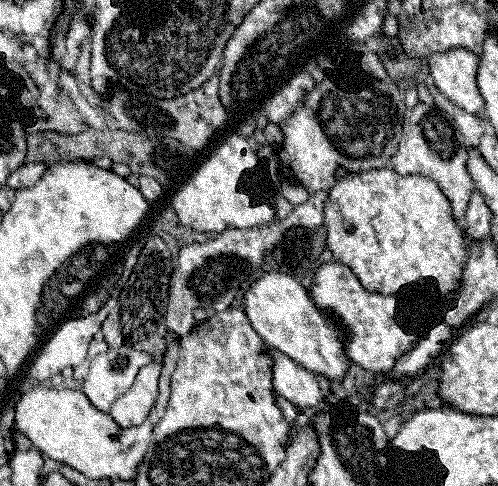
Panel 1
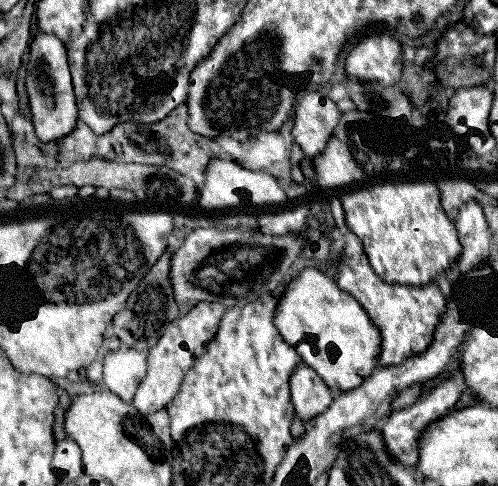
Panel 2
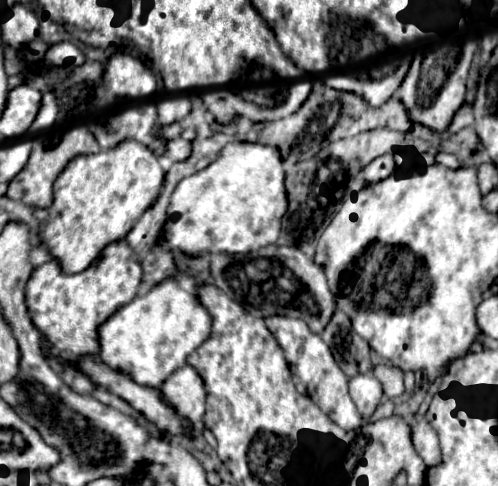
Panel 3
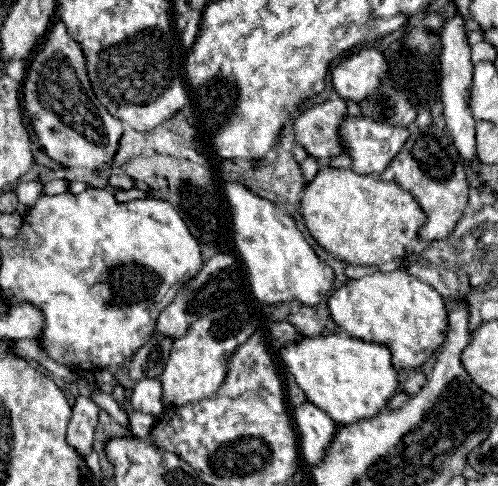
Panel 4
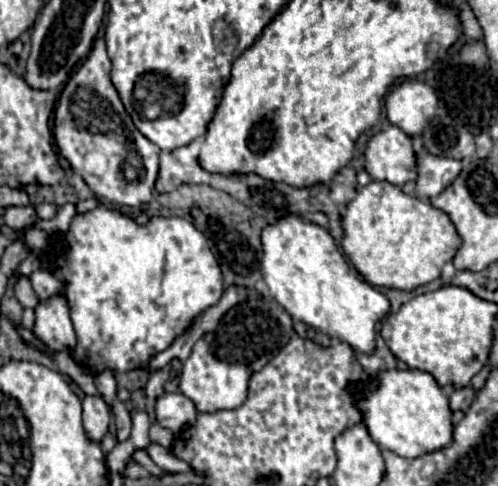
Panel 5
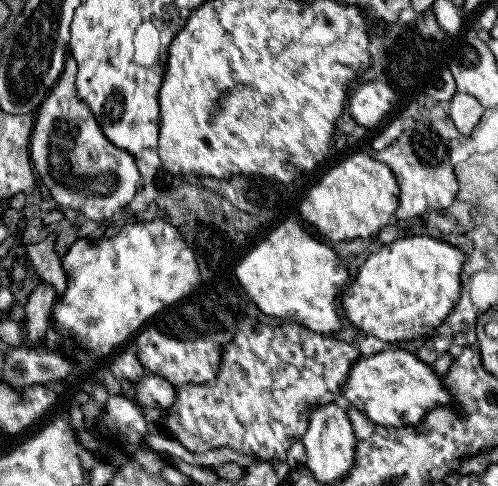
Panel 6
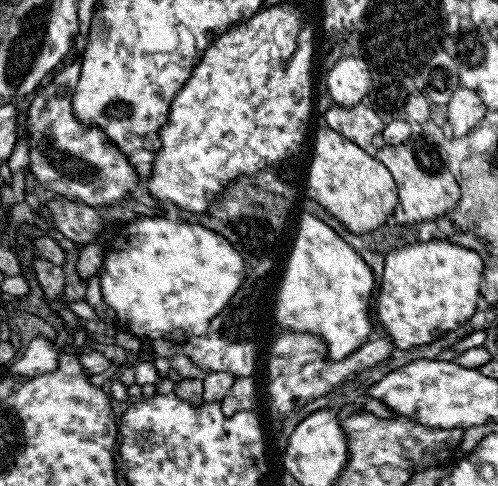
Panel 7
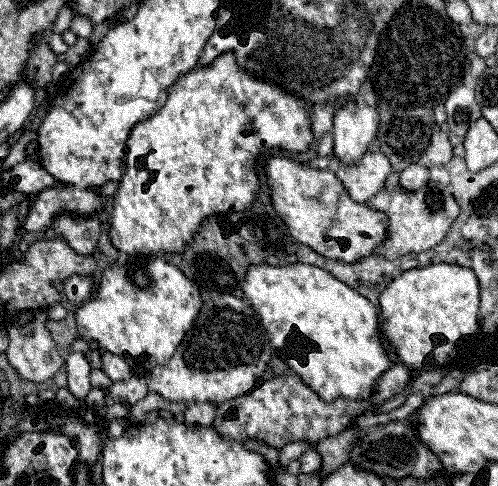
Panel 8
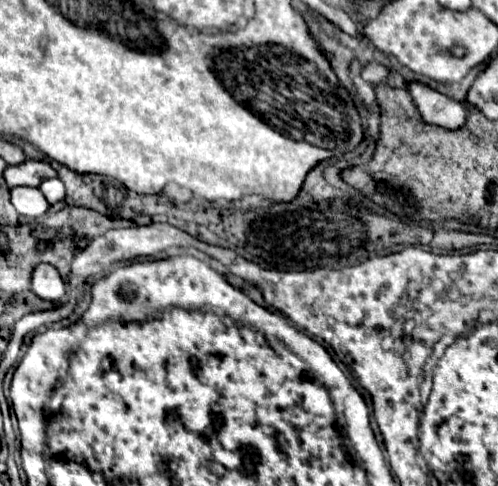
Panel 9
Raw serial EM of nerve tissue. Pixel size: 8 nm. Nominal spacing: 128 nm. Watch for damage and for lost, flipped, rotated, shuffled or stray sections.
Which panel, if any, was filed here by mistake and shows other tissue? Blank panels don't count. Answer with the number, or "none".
9

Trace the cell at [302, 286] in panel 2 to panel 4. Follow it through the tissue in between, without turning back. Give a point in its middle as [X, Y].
[351, 379]

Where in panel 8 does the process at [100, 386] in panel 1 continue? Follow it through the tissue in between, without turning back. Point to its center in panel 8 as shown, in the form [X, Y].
[198, 415]

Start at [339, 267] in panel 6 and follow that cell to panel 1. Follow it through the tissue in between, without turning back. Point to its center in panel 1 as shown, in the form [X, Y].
[215, 182]

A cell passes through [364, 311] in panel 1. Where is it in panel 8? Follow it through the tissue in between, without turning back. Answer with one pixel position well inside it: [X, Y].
[428, 313]

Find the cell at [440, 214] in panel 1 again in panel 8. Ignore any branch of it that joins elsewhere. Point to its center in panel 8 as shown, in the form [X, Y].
[314, 204]

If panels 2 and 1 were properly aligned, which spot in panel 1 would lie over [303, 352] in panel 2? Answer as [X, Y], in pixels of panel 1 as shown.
[290, 354]

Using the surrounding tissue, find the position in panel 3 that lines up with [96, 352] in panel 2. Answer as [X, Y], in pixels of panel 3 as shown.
[390, 368]

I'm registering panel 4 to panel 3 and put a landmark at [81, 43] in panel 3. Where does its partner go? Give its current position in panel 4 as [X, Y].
[421, 21]

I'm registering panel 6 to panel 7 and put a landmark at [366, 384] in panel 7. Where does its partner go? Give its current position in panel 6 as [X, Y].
[363, 390]

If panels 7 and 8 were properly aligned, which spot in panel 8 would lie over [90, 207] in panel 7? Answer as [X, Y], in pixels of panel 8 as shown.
[74, 240]

